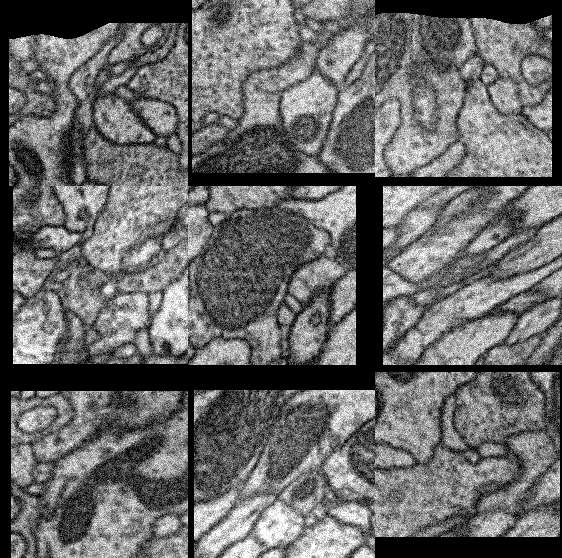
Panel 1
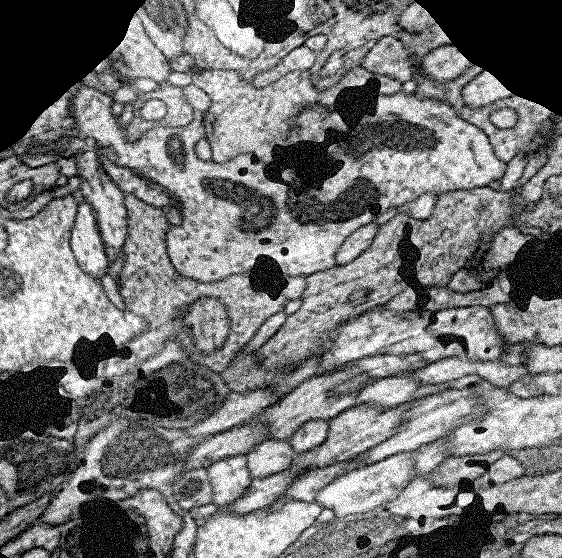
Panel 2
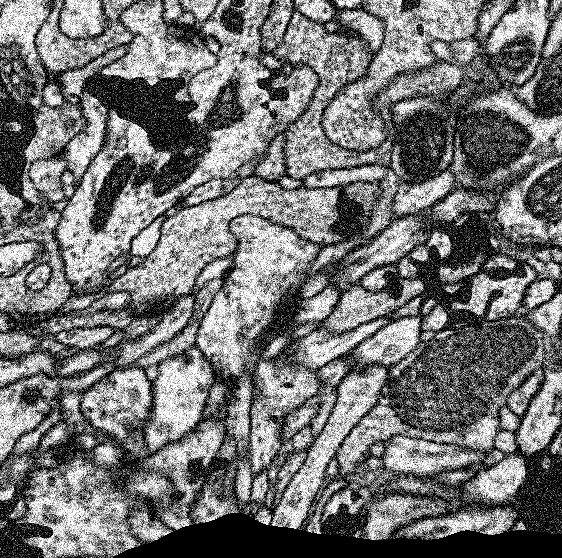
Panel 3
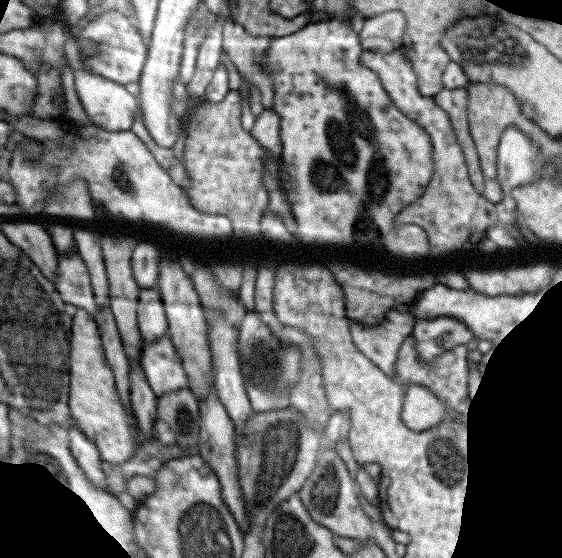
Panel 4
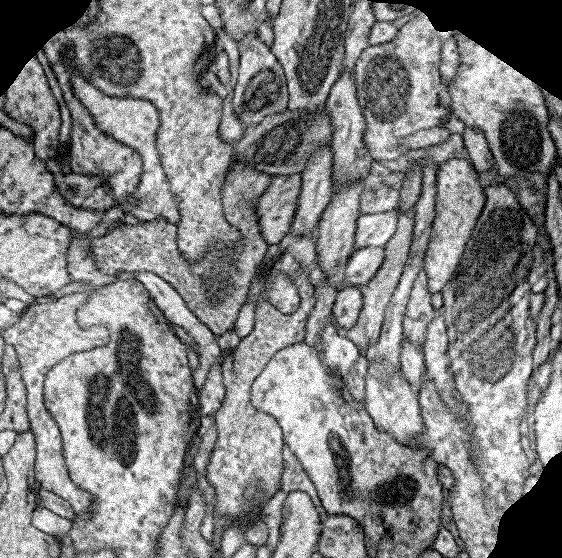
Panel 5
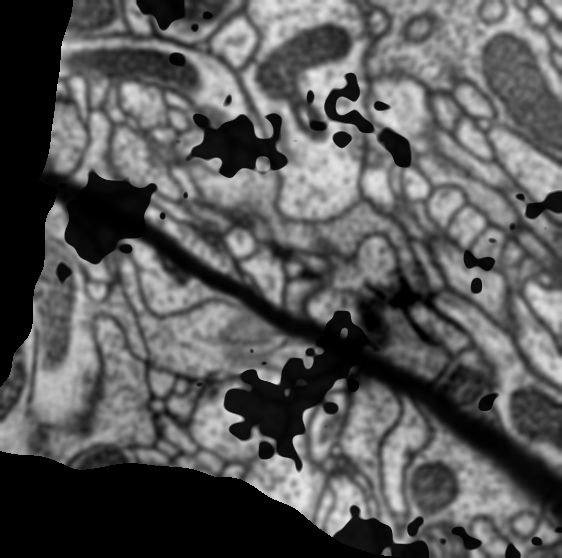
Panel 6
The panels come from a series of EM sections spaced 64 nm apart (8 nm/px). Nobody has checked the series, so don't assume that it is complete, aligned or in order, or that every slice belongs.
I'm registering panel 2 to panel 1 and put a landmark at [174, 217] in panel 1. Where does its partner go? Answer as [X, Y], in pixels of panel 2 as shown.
[466, 270]

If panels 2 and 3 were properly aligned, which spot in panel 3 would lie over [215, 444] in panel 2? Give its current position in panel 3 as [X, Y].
[437, 211]

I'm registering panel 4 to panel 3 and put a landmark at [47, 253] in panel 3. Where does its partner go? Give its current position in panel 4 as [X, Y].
[311, 15]

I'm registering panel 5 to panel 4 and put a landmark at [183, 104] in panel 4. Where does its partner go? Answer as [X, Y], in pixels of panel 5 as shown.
[271, 535]

